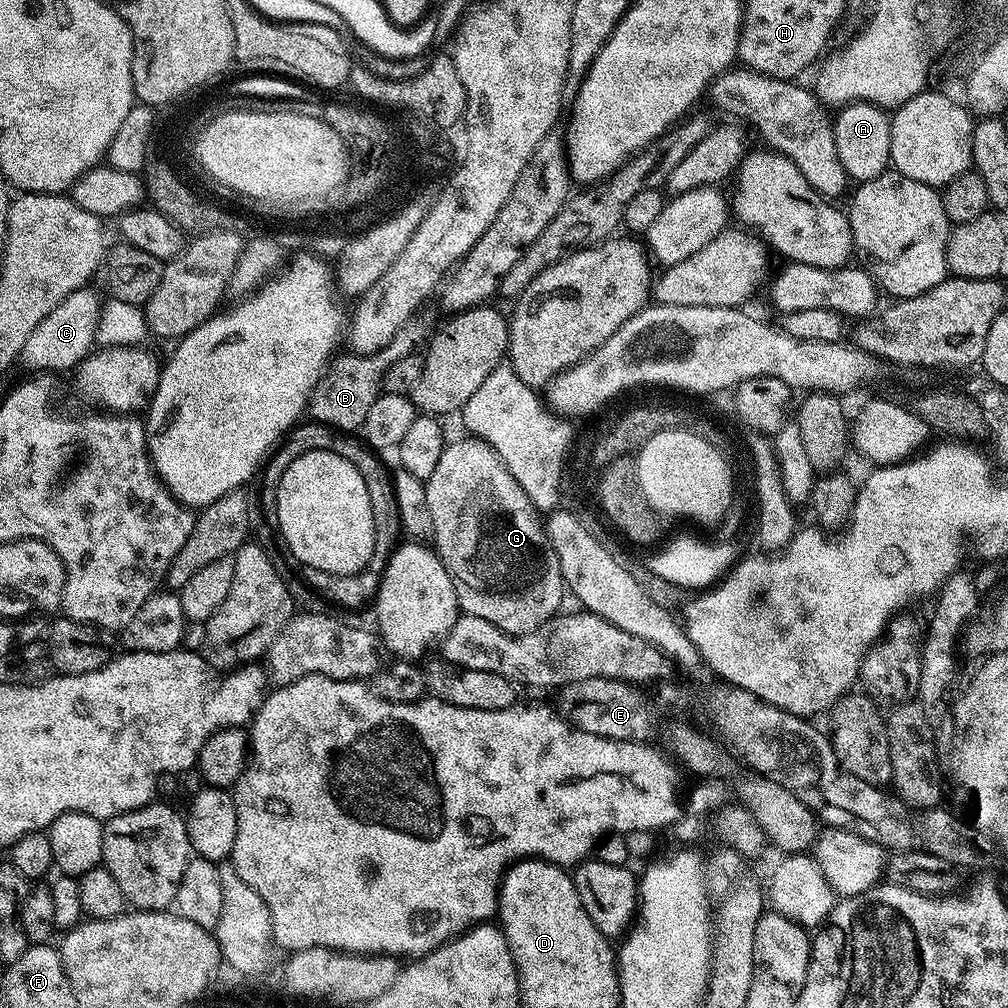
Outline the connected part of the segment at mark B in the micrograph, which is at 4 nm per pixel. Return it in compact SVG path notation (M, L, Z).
M417 314L404 323L402 330L398 330L398 334L394 334L394 338L390 338L390 342L382 346L382 350L363 354L347 354L348 356L337 355L324 379L312 394L310 401L310 416L312 412L314 418L312 420L339 430L341 433L342 431L350 432L346 434L354 433L352 431L355 428L356 431L363 429L366 413L369 412L370 406L374 406L376 399L382 395L384 376L400 358L413 355L419 349L416 347L420 343L421 347L429 339L433 331L431 328L432 324L424 317L424 314Z

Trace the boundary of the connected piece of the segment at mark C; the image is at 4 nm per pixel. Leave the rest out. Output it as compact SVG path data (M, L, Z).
M92 286L74 290L74 294L62 298L62 302L58 302L58 306L54 306L54 310L50 310L50 314L46 314L46 318L42 318L38 326L34 326L30 338L26 338L26 346L22 353L23 363L26 362L30 367L36 368L32 370L41 370L46 374L77 369L96 344L101 307L102 299L100 300L99 294Z

